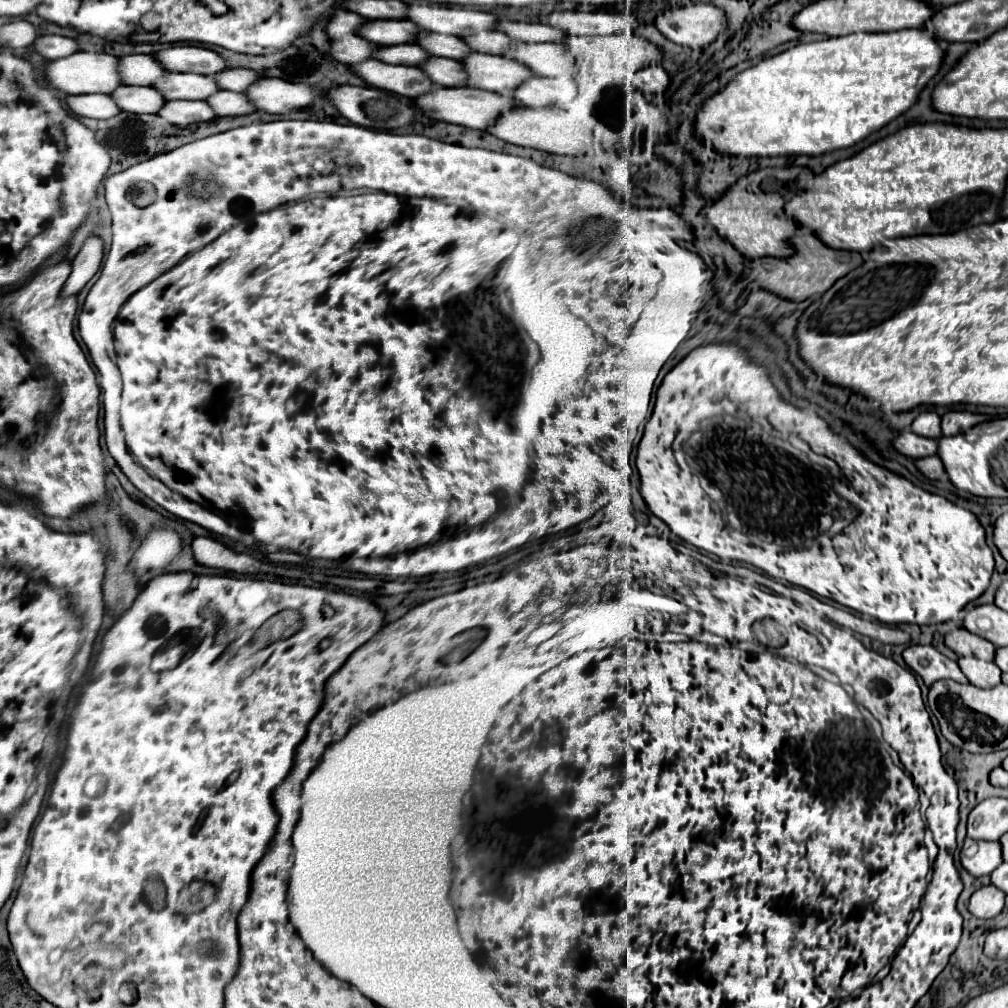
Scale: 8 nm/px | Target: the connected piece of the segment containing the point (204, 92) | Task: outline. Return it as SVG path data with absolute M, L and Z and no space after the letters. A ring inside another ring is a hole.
M173 72L157 80L153 88L159 90L165 100L205 100L207 96L219 90L213 76L173 74Z

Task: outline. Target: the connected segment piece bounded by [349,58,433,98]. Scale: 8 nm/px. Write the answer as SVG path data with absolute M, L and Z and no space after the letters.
M375 58L351 64L349 68L365 84L385 90L385 92L407 96L407 98L415 98L433 88L433 82L419 68L393 66L393 64L379 62Z

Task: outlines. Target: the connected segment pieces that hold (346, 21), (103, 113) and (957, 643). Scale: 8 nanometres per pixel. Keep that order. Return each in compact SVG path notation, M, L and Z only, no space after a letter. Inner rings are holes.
M337 8L327 26L325 26L325 32L329 38L341 38L345 34L353 34L361 24L365 22L365 18L361 18L359 14L355 12L349 12L349 10L343 10L343 8Z
M67 96L67 106L75 116L87 116L87 118L113 118L117 112L117 104L113 104L111 96Z
M955 628L955 630L947 632L945 646L955 652L958 660L961 656L975 656L981 660L993 660L993 654L995 654L995 646L991 642L967 632L965 628Z

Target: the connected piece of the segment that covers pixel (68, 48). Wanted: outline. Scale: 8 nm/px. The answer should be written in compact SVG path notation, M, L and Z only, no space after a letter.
M37 36L33 42L35 52L39 52L47 60L57 60L73 54L77 50L77 42L65 36Z

